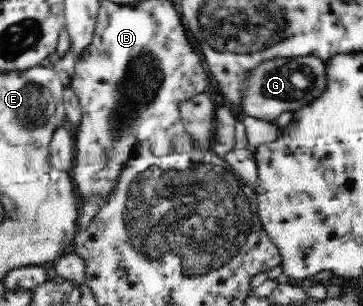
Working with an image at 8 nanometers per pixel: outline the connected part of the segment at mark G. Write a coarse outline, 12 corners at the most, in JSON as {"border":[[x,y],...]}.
{"border":[[283,57],[248,78],[245,115],[275,121],[321,98],[327,63]]}

